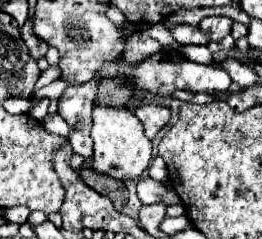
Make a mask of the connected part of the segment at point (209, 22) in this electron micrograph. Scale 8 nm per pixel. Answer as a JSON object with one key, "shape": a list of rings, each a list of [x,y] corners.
{"shape":[[[208,16],[200,22],[200,30],[210,38],[210,40],[222,40],[230,34],[232,30],[232,20],[226,16]]]}

